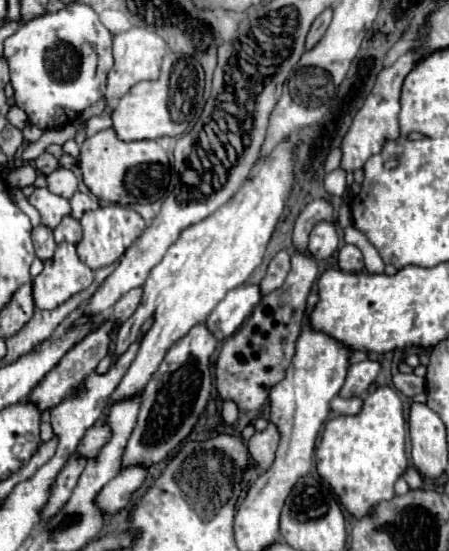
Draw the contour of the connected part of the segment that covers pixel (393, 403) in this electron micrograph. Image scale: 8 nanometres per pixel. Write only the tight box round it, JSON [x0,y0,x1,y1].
[315,387,409,519]

